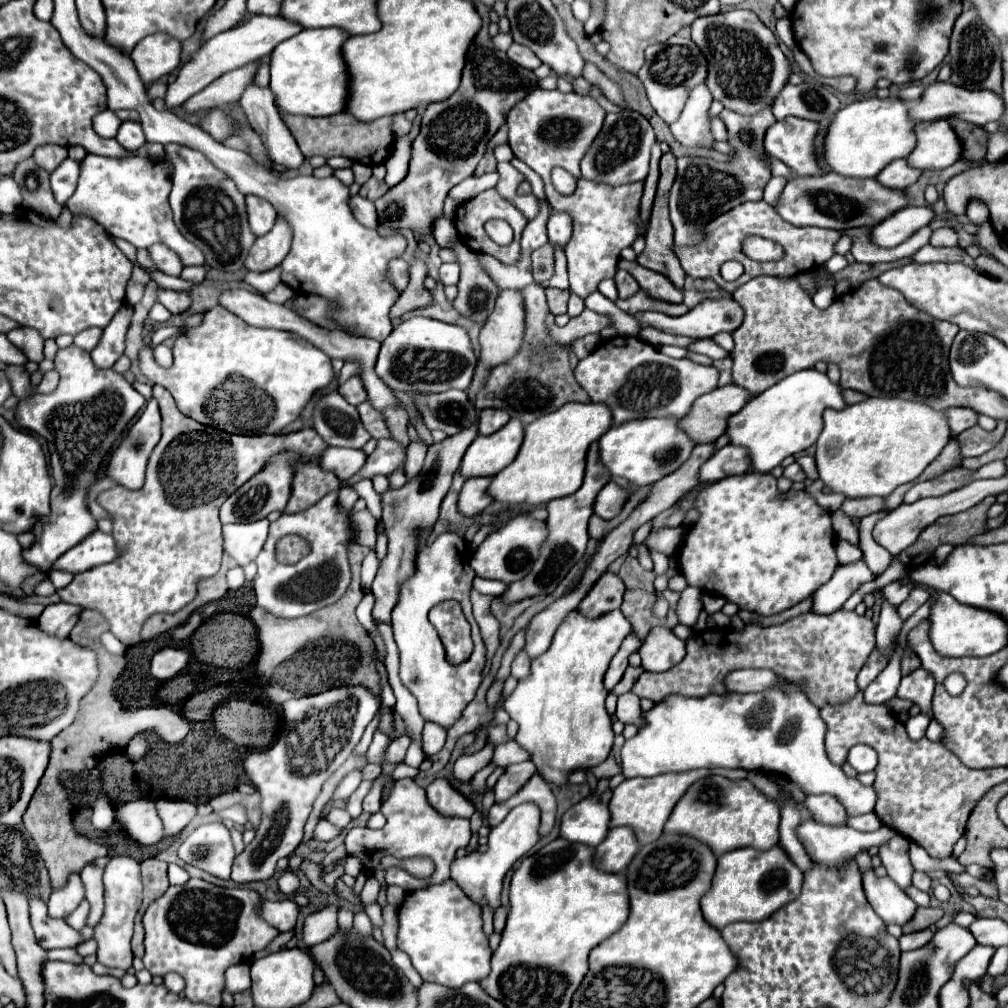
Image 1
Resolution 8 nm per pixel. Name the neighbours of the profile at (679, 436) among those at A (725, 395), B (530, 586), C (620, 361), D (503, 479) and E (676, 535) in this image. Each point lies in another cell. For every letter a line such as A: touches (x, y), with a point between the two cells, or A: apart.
A: touches (686, 433)
B: touches (603, 462)
C: touches (647, 418)
D: touches (605, 432)
E: apart

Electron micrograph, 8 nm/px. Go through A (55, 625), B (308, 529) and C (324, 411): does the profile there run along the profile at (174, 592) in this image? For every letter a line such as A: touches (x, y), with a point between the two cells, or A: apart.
A: touches (72, 603)
B: touches (310, 505)
C: touches (320, 436)

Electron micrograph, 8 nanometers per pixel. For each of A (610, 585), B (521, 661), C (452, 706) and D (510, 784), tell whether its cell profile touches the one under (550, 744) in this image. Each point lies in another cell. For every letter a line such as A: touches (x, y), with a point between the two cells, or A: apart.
A: touches (595, 618)
B: touches (529, 670)
C: apart
D: touches (534, 764)

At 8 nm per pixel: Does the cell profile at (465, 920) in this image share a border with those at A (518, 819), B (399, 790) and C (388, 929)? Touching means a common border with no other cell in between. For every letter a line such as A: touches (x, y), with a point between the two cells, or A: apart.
A: touches (465, 893)
B: touches (429, 886)
C: touches (397, 928)

